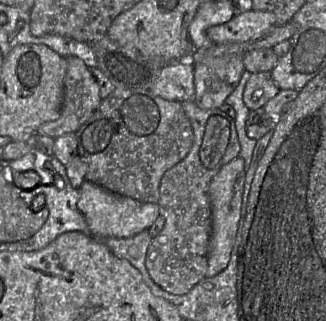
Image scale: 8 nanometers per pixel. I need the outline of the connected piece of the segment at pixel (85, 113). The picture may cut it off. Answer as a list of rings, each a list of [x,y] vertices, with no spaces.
[[[75,56],[66,57],[65,60],[67,69],[60,116],[54,121],[43,123],[37,135],[55,139],[67,133],[76,133],[101,104],[99,86],[90,69]]]

